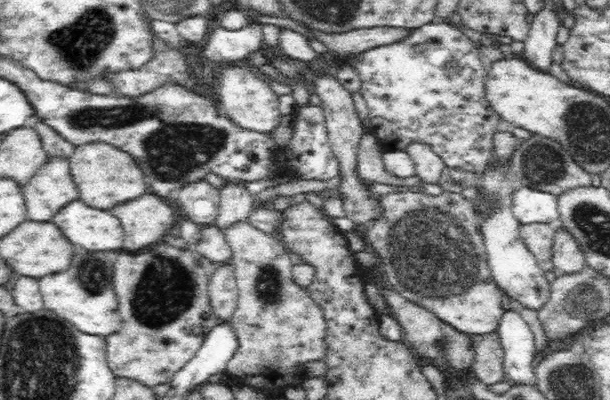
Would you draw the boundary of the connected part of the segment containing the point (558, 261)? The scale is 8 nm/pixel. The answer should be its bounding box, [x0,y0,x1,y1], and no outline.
[552,226,588,276]

